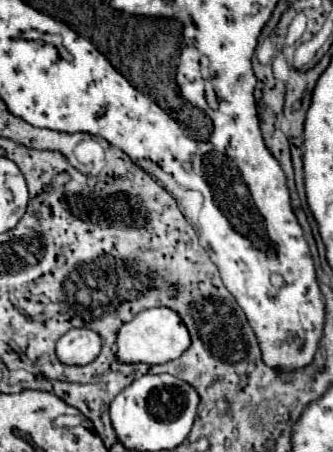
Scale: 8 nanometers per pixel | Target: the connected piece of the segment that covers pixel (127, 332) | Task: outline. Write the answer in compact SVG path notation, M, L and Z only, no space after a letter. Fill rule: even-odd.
M146 309L138 313L132 321L124 323L116 335L116 359L118 363L148 363L160 365L178 359L190 347L190 335L182 325L180 317L172 309Z

